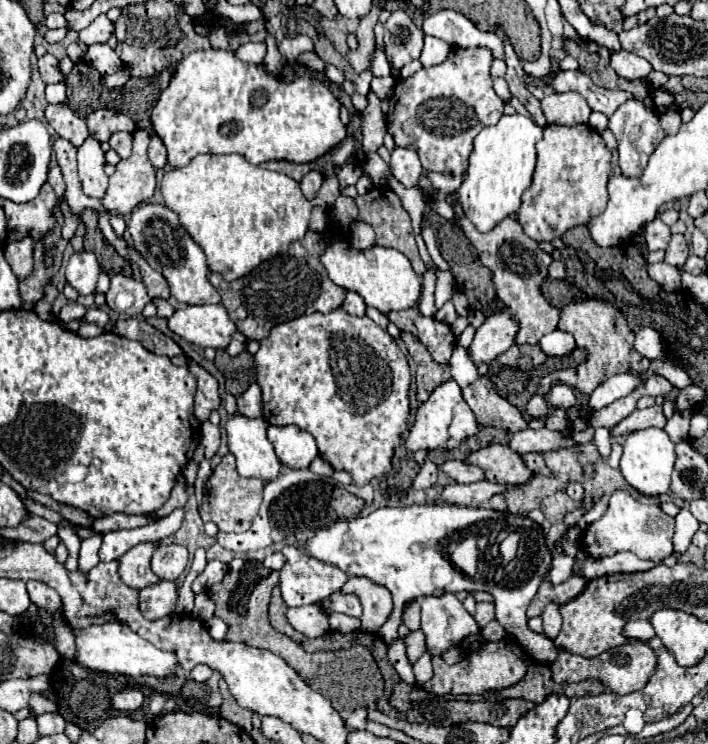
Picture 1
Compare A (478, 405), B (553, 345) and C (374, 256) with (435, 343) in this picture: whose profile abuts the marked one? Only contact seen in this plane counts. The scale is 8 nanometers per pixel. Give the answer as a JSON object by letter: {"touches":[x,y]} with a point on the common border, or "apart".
{"A":"apart","B":"apart","C":{"touches":[401,310]}}

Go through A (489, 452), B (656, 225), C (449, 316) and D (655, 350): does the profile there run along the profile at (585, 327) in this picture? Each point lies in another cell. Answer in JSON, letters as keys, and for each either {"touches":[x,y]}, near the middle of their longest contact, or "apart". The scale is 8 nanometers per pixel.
{"A":"apart","B":"apart","C":"apart","D":{"touches":[638,351]}}

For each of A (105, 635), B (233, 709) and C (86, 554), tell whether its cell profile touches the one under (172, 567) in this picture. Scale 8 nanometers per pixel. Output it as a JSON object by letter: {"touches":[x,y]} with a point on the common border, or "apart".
{"A":"apart","B":"apart","C":"apart"}

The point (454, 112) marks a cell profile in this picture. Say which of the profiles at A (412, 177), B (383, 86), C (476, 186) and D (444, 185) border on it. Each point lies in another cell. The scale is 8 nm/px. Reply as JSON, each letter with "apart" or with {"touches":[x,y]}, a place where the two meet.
{"A":{"touches":[416,154]},"B":{"touches":[392,89]},"C":{"touches":[473,140]},"D":{"touches":[444,173]}}

